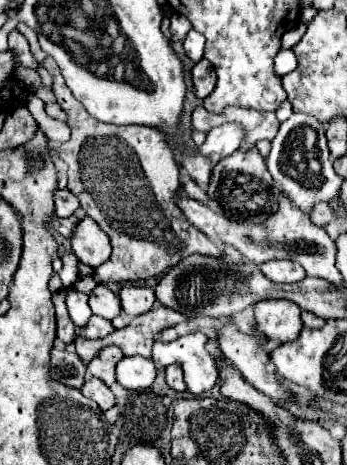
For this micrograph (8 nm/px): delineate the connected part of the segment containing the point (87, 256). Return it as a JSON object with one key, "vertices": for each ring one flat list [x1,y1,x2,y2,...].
{"vertices":[[84,216,80,220,80,224,72,236,72,250,78,256,78,260,90,268,96,268,102,262,106,262,112,252,108,236,88,216]]}

